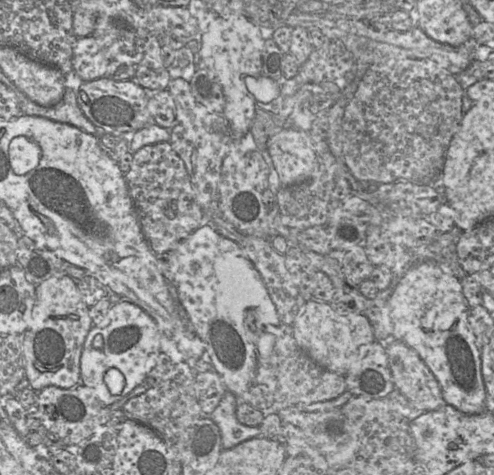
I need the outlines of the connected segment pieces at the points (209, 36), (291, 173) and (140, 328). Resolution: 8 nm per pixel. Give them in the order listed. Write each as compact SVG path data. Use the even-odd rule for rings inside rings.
M218 16L201 36L201 62L216 75L222 86L225 96L222 114L228 121L235 139L241 138L250 131L256 114L256 104L252 95L246 90L246 78L263 75L263 49L264 39L261 36L260 27L245 16Z
M287 127L272 137L267 151L284 186L308 181L317 171L317 157L310 132Z
M128 300L112 304L85 339L80 358L80 384L92 389L101 404L111 406L146 381L161 353L160 341L161 332L155 320L141 307ZM96 335L104 339L100 350L92 346Z

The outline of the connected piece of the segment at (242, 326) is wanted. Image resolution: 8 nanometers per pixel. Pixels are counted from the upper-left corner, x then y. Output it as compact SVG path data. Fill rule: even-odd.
M202 224L173 250L176 254L176 278L174 285L170 285L170 295L177 307L181 301L193 332L208 351L212 366L203 360L185 362L198 372L205 372L206 368L214 367L214 372L220 376L227 390L239 399L253 384L257 366L260 364L256 335L249 331L248 325L255 324L261 328L275 328L275 331L281 331L281 324L284 323L278 317L262 277L243 250L232 240L220 235L212 225Z

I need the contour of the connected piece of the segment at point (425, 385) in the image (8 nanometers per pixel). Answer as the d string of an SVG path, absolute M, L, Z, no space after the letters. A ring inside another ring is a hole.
M391 339L385 343L385 352L395 390L425 411L445 404L438 381L413 349Z

